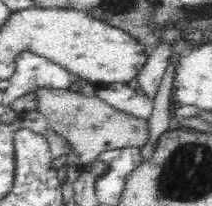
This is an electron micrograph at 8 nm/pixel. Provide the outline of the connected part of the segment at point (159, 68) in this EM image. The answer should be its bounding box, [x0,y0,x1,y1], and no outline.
[138,37,188,99]

